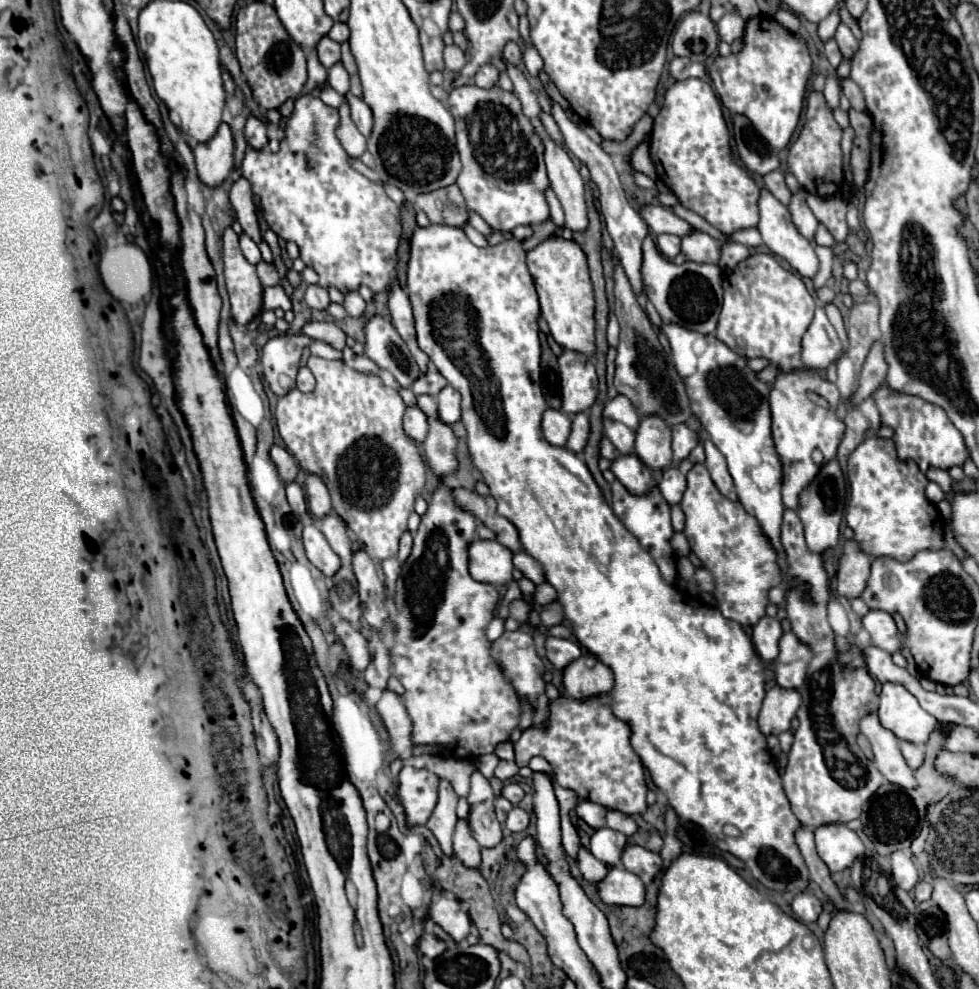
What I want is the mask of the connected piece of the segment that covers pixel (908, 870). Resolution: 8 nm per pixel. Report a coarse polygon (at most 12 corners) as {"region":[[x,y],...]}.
{"region":[[891,854],[895,886],[911,892],[919,882],[913,856]]}

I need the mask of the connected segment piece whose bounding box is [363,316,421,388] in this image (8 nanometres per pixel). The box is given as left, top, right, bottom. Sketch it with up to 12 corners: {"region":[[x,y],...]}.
{"region":[[365,322],[367,358],[403,388],[421,372],[395,326]]}

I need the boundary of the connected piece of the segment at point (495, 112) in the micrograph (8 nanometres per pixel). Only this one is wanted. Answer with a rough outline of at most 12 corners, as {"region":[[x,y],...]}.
{"region":[[453,88],[469,210],[549,218],[543,144],[513,92]]}

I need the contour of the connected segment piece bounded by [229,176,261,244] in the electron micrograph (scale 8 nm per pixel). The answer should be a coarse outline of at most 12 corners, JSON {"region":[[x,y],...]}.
{"region":[[243,176],[231,184],[229,202],[243,232],[259,244],[255,202]]}

